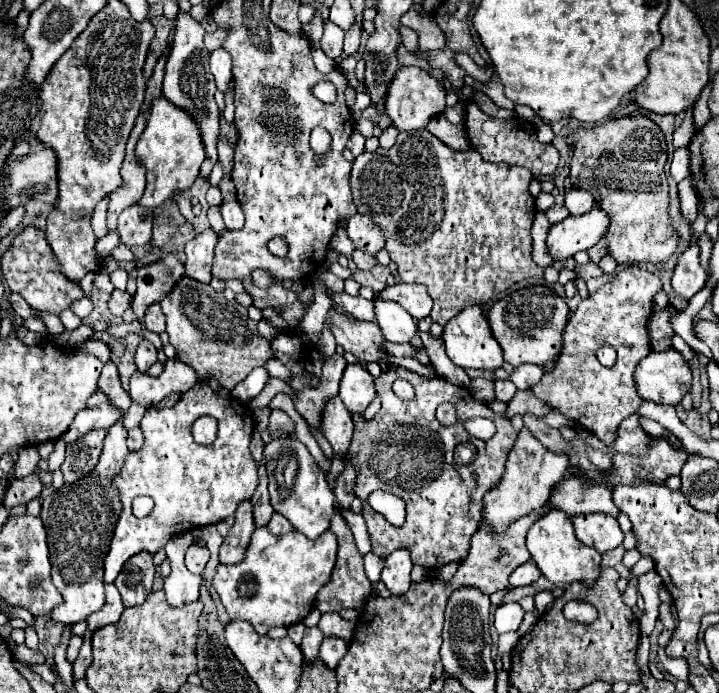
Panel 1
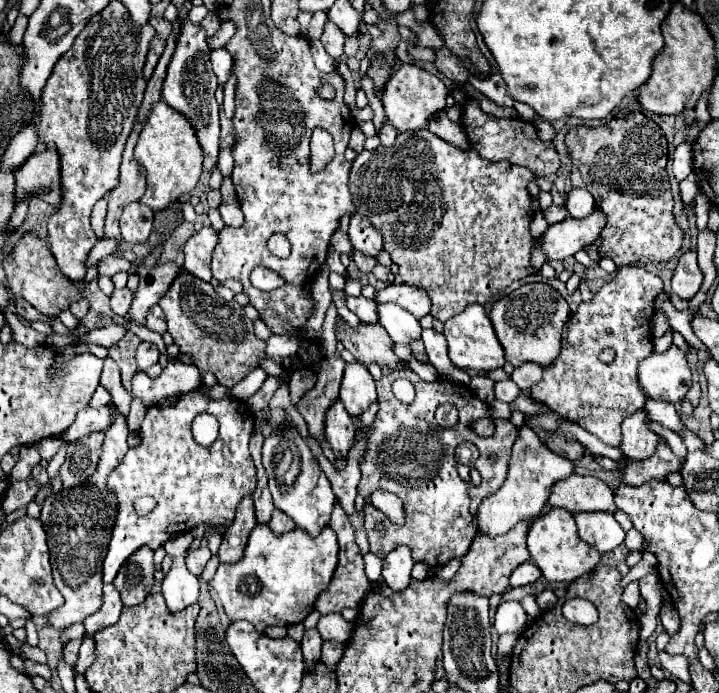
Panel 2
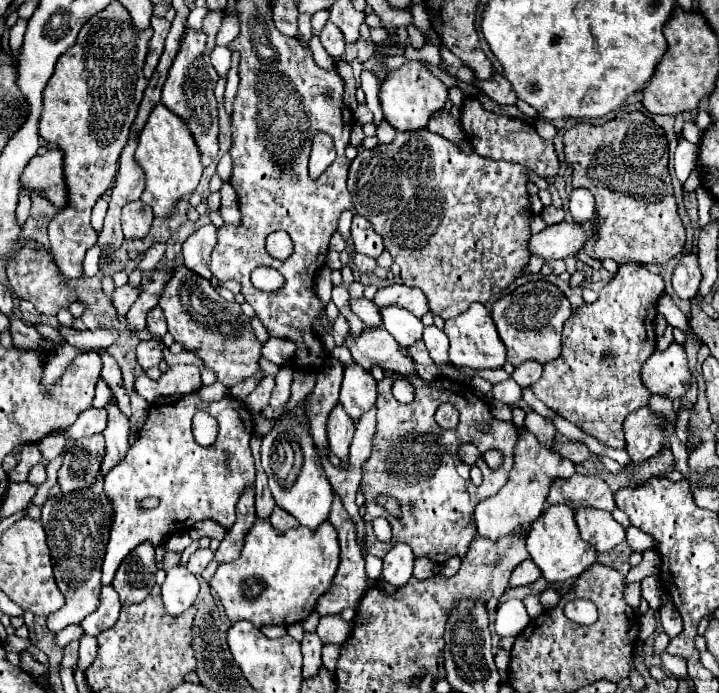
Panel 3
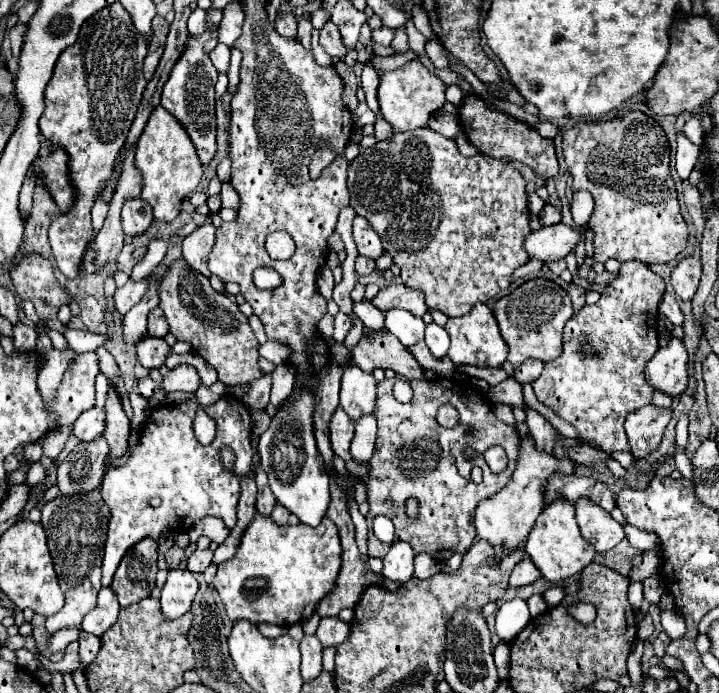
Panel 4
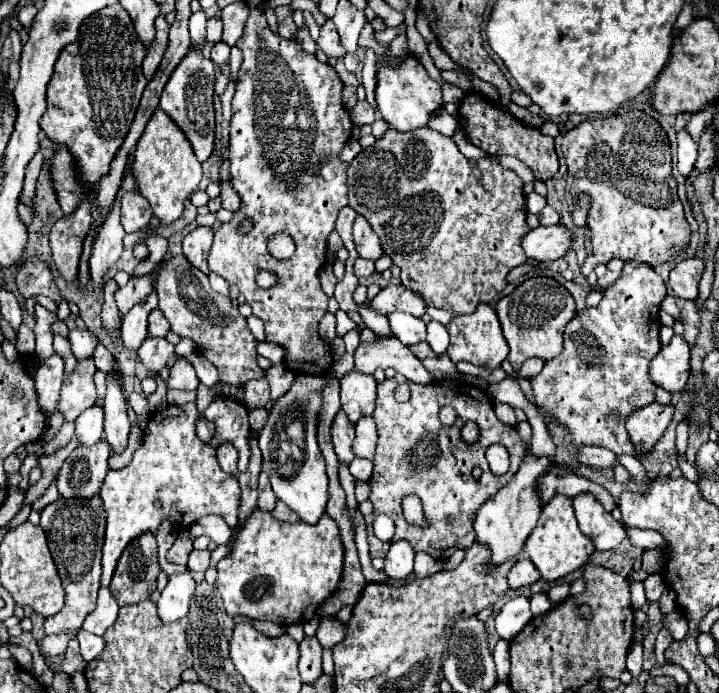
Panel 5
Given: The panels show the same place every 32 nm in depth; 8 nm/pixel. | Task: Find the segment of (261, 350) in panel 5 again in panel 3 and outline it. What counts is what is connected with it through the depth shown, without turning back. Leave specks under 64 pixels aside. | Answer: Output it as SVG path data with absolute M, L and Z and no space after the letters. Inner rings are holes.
M270 338L264 346L262 346L262 356L278 366L282 366L284 362L288 362L294 354L294 344L290 344L290 340L280 340L280 338Z

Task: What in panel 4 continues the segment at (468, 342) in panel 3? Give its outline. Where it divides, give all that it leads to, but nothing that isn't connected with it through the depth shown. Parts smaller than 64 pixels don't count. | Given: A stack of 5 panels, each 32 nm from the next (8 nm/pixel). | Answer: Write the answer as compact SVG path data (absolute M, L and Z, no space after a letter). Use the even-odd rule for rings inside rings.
M476 304L470 314L450 318L448 324L444 326L446 332L450 334L450 350L448 358L454 364L476 364L476 366L488 366L488 368L498 368L506 360L508 346L504 344L504 338L500 336L500 328L496 324L492 308L486 304Z

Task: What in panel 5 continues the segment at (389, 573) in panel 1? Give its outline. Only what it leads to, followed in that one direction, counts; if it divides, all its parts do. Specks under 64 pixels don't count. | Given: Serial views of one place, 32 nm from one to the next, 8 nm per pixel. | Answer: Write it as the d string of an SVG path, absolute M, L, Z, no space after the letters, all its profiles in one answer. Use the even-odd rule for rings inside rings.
M406 540L392 542L390 552L386 554L384 562L386 562L384 572L390 578L402 580L402 578L406 578L412 572L412 566L414 566L414 548Z

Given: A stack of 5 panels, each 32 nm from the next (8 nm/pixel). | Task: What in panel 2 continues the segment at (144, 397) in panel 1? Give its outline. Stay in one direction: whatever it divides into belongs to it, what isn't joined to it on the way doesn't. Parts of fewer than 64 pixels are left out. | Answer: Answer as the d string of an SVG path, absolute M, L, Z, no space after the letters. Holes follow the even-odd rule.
M168 362L156 380L150 380L144 372L138 372L132 380L132 396L140 398L146 406L156 406L160 400L188 394L196 390L196 386L202 386L202 378L194 364Z

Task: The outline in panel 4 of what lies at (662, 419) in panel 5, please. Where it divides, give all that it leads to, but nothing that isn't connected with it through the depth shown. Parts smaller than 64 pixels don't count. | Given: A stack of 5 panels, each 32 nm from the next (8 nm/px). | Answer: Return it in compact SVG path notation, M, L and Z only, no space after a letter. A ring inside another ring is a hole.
M648 404L626 418L626 436L632 446L632 456L636 460L646 458L650 452L654 452L662 440L662 432L672 420L672 408L658 408L654 404Z

